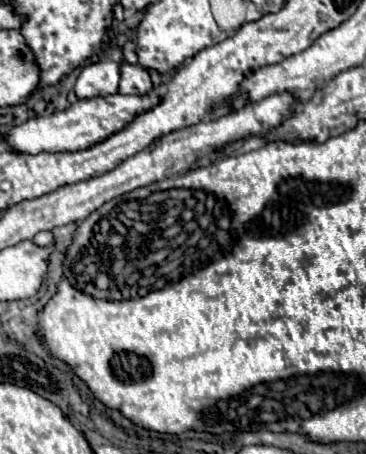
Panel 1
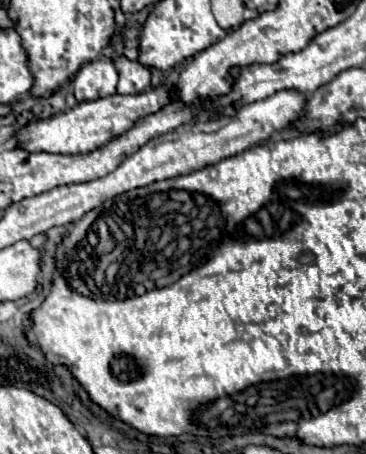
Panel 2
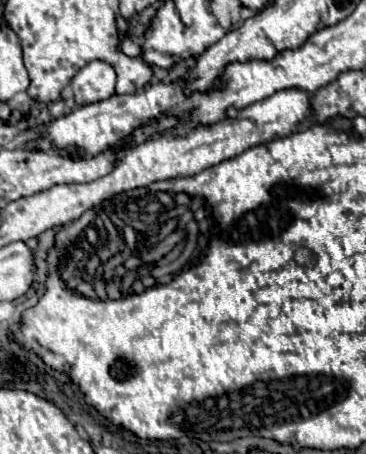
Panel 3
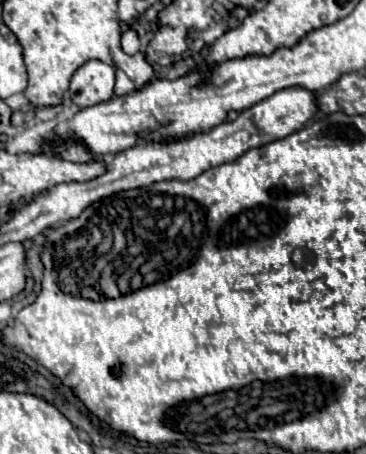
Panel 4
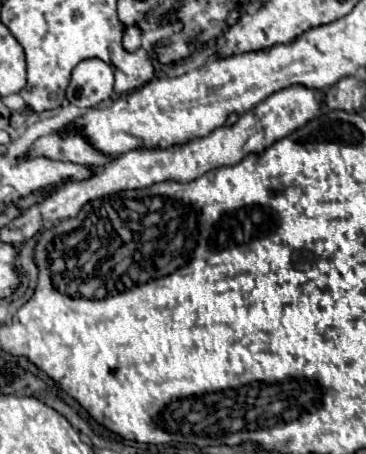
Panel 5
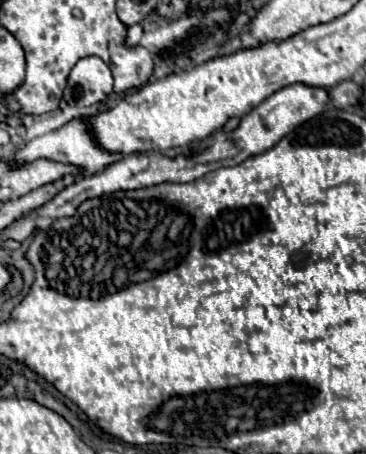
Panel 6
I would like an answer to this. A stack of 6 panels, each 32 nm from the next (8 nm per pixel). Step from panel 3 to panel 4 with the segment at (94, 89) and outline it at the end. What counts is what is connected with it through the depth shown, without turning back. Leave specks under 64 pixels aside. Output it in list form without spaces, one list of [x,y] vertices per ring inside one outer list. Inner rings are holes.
[[[102,60],[84,62],[70,80],[70,98],[78,108],[88,108],[112,98],[114,70]]]

